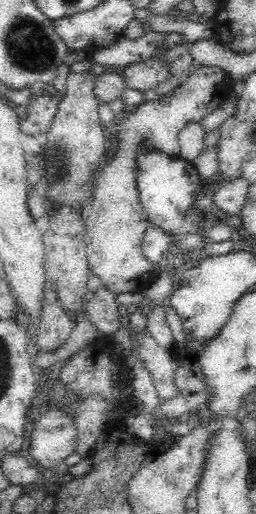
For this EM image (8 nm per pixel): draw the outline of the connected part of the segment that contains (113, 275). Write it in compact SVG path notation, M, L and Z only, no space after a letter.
M197 65L191 73L183 80L174 91L166 95L159 96L158 99L151 100L126 112L124 118L119 123L113 123L110 127L112 132L116 133L117 139L114 139L116 152L111 161L102 164L100 168L100 179L93 189L93 197L89 202L89 209L86 211L85 219L85 237L84 244L87 248L87 264L90 272L100 278L104 288L119 293L136 293L147 287L151 280L158 275L158 267L150 264L142 250L142 241L145 232L149 229L151 223L147 214L144 212L136 186L137 181L137 161L138 153L146 149L155 149L164 155L178 156L179 137L178 132L190 122L200 122L206 115L223 103L223 100L229 96L233 89L231 78L218 66Z

